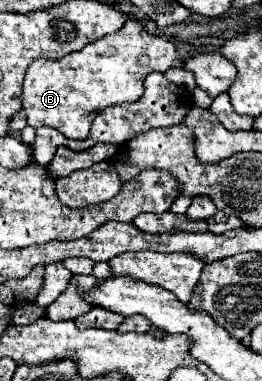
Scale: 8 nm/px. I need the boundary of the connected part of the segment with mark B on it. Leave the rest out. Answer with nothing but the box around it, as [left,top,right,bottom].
[22,19,183,139]

